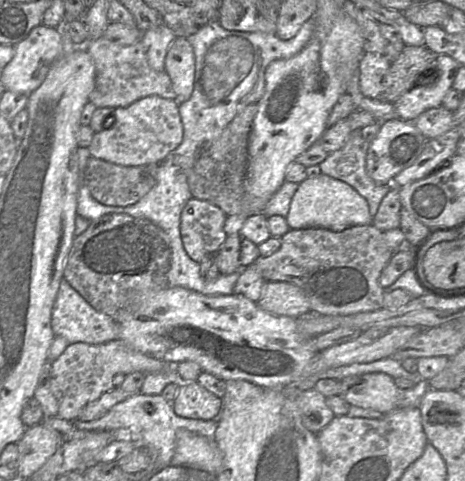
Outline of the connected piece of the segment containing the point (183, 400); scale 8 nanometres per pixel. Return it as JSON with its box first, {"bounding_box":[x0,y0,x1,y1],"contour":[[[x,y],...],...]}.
{"bounding_box":[172,381,222,421],"contour":[[[194,381],[180,386],[172,407],[179,417],[210,421],[220,415],[222,399]]]}

